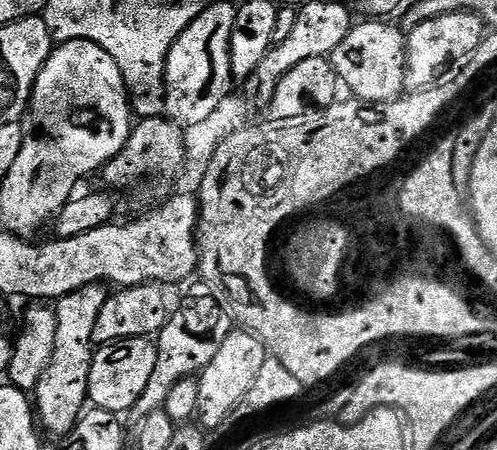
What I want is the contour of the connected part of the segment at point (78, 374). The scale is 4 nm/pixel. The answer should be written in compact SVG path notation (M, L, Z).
M91 283L74 293L64 295L55 304L54 353L34 392L34 407L45 432L71 433L86 411L86 404L89 402L90 365L94 354L92 334L96 331L96 322L101 322L109 294L109 288L105 284Z

